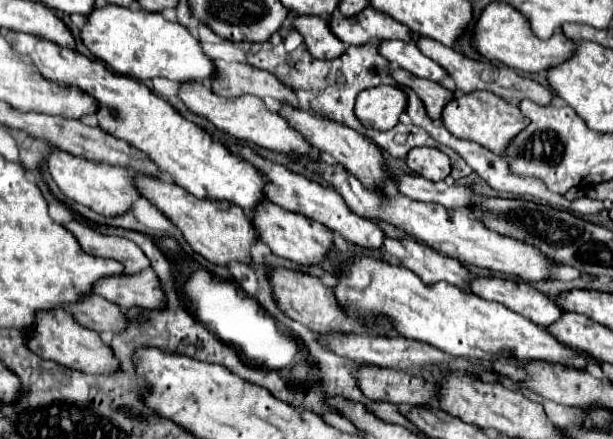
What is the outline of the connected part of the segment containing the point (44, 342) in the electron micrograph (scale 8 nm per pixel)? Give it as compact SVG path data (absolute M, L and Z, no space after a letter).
M58 307L58 311L42 311L42 315L38 315L34 331L30 331L28 347L42 359L50 359L84 373L110 373L118 369L118 359L114 357L110 345L106 345L98 333L78 325L74 317L68 315L68 311L62 307Z

